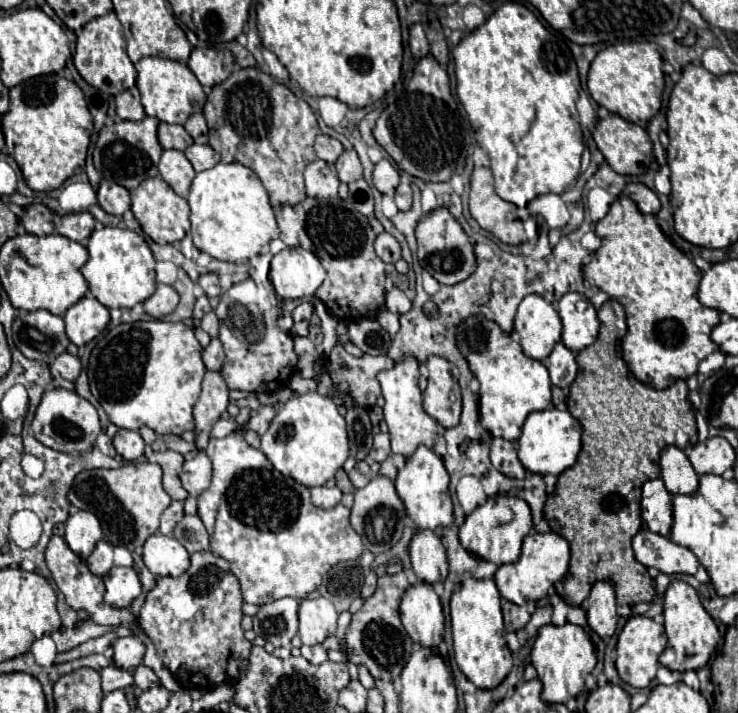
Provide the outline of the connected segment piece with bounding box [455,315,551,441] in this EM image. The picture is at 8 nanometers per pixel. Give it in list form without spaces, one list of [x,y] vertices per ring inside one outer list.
[[[471,315],[471,317],[463,319],[457,325],[455,343],[457,343],[457,349],[461,351],[461,355],[467,359],[469,369],[473,371],[473,375],[479,379],[479,385],[481,385],[479,387],[479,421],[481,421],[481,425],[493,437],[501,437],[501,439],[507,439],[507,441],[517,441],[527,415],[531,411],[547,409],[547,405],[551,401],[551,379],[549,379],[549,373],[547,373],[547,367],[541,361],[527,357],[517,341],[513,341],[495,321],[491,321],[483,315]]]

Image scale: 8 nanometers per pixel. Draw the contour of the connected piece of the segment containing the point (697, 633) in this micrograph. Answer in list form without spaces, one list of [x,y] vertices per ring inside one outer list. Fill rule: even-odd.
[[[671,581],[667,593],[665,593],[665,633],[669,637],[669,643],[663,651],[663,655],[659,657],[659,663],[665,665],[667,669],[675,669],[675,671],[687,671],[687,669],[701,669],[709,663],[721,633],[713,621],[713,617],[705,611],[705,607],[701,605],[701,599],[697,595],[697,591],[685,583],[685,581]]]

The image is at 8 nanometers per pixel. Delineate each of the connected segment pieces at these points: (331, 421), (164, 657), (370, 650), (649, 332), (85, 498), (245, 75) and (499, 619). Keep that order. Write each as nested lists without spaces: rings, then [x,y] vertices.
[[[319,393],[295,395],[277,411],[267,433],[261,437],[261,451],[279,473],[293,477],[297,483],[309,489],[325,485],[325,481],[335,477],[349,455],[345,419],[329,397]]]
[[[211,551],[191,553],[189,569],[179,577],[163,577],[147,593],[145,603],[139,613],[139,625],[153,641],[163,665],[173,673],[173,677],[183,685],[183,689],[211,689],[219,683],[229,683],[239,677],[239,661],[249,655],[251,641],[243,637],[241,611],[243,599],[237,577],[229,571],[229,563]]]
[[[405,571],[379,577],[375,593],[353,615],[353,619],[347,627],[345,649],[341,651],[343,659],[351,661],[355,665],[367,667],[367,671],[373,675],[373,679],[393,683],[401,675],[403,667],[407,665],[407,661],[413,653],[413,641],[407,635],[407,631],[403,629],[401,619],[399,619],[399,603],[401,603],[403,593],[409,587],[411,587],[411,583],[407,581]]]
[[[629,197],[611,203],[609,213],[595,223],[595,233],[601,237],[601,247],[583,267],[583,273],[591,285],[625,307],[627,335],[621,349],[633,375],[655,389],[695,375],[697,365],[719,349],[711,339],[719,311],[701,305],[697,299],[699,267],[663,235],[655,217],[643,215]]]
[[[149,461],[125,463],[119,469],[91,469],[75,477],[67,499],[77,509],[93,513],[103,527],[103,539],[129,551],[139,549],[145,539],[159,531],[159,517],[171,497],[161,487],[161,467]]]
[[[257,67],[235,69],[223,83],[215,85],[207,93],[207,103],[203,107],[203,117],[209,125],[209,145],[221,155],[223,163],[239,161],[255,171],[255,175],[263,181],[273,207],[297,205],[305,201],[305,183],[303,169],[317,159],[315,155],[315,137],[319,133],[315,111],[299,97],[295,97],[285,85],[277,83],[271,75],[263,73]]]
[[[469,577],[461,589],[451,597],[451,625],[455,641],[455,661],[469,681],[479,689],[491,689],[499,685],[513,667],[513,655],[503,637],[503,613],[501,595],[493,579]]]

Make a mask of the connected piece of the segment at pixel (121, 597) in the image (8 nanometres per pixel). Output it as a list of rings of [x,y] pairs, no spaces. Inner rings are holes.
[[[113,567],[105,577],[105,601],[113,607],[129,607],[141,593],[141,583],[133,567]]]

